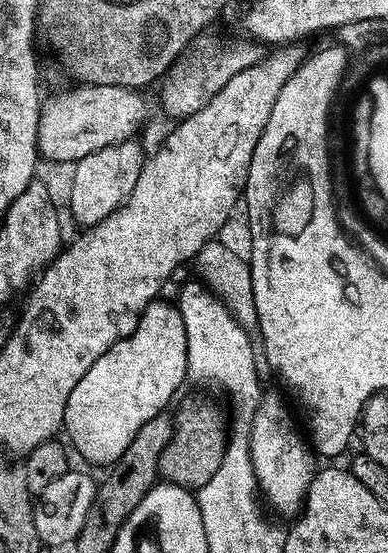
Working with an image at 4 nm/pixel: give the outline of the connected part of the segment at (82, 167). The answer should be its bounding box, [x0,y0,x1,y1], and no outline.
[69,139,147,227]

